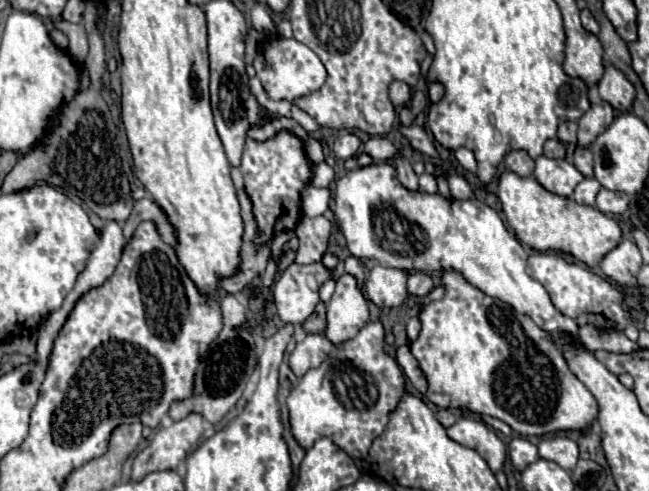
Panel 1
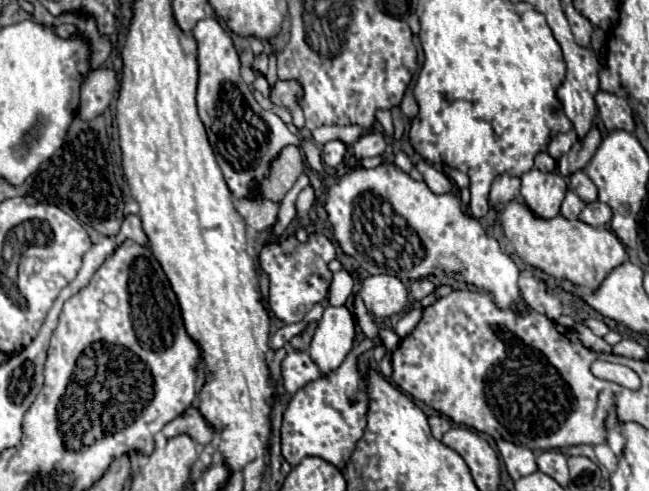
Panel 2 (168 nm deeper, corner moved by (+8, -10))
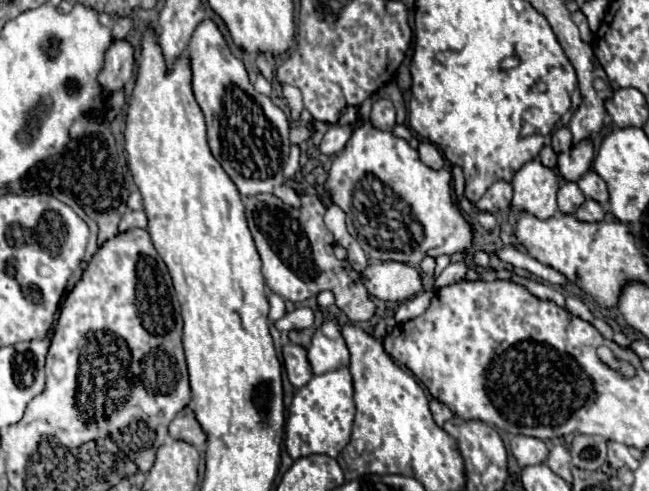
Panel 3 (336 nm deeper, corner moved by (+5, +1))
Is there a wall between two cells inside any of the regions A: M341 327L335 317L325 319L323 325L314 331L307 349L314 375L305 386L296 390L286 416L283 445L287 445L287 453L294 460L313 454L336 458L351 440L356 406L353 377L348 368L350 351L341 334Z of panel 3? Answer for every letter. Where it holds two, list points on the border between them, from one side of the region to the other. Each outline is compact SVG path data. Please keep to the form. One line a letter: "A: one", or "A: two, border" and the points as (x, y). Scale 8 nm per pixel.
A: two, border (347, 366), (342, 365), (334, 370), (314, 375)

